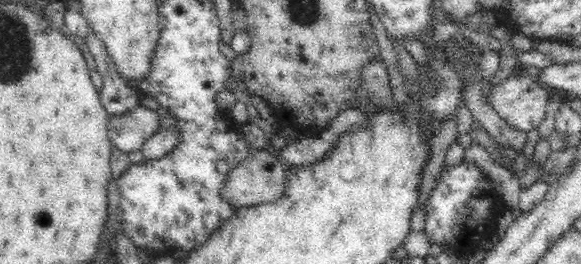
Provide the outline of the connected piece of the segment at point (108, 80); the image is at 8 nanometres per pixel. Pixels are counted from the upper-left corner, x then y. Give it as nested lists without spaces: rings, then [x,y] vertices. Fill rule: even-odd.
[[[87,20],[87,25],[89,26],[87,35],[82,38],[83,42],[86,44],[89,54],[95,59],[97,63],[98,73],[103,77],[103,90],[101,90],[101,101],[105,111],[108,115],[117,116],[125,114],[138,106],[138,101],[141,97],[137,94],[135,88],[130,87],[125,81],[124,78],[119,74],[119,71],[116,69],[113,59],[110,57],[109,51],[107,50],[106,44],[103,44],[103,41],[100,39],[100,36],[90,28],[90,22]]]

